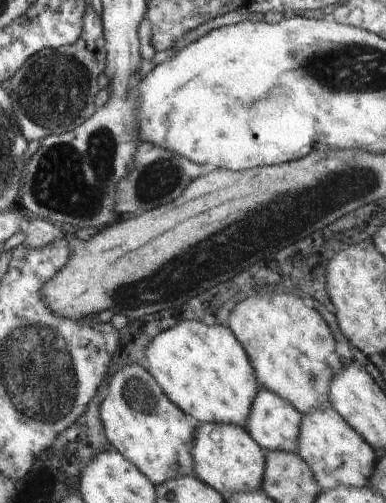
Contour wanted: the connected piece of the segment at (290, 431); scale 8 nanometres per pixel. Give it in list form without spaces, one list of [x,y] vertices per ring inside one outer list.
[[[259,387],[258,393],[254,401],[252,401],[250,417],[248,417],[245,429],[264,451],[278,450],[297,453],[302,416],[297,409],[294,409],[294,406],[290,402],[282,399],[282,397],[269,389]]]

